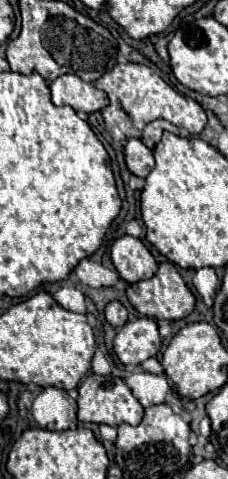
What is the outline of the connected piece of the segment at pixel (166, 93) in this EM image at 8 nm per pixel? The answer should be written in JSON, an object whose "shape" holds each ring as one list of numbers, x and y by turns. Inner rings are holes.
{"shape":[[140,63,116,65,112,71,104,73,96,81,96,87,106,91,108,99,110,99,110,103,102,115,104,115,106,129,120,143,124,143,132,137,140,139,142,129,154,119,166,119,190,135,198,135,206,125,204,109,194,99,188,99,188,97,176,93,170,85,166,85,162,81,162,77,156,71,152,71,146,65,140,65]]}

